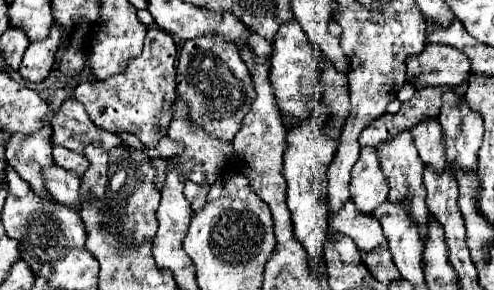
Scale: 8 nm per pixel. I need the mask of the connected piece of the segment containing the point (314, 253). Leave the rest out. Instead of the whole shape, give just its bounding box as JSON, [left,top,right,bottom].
[284,116,338,260]

